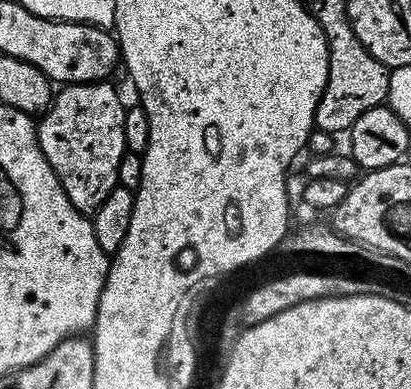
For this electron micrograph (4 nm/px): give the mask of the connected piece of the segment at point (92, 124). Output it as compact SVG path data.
M111 82L69 83L55 92L48 110L39 116L36 136L40 142L46 161L50 161L50 169L58 177L66 197L70 197L70 205L89 217L96 214L98 205L110 197L110 193L118 185L118 165L126 150L126 133L124 132L124 112L126 103L111 87Z

